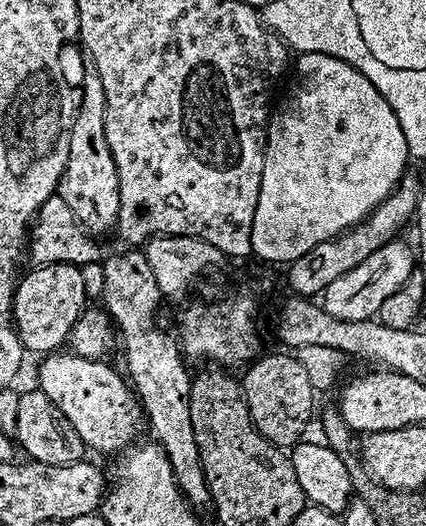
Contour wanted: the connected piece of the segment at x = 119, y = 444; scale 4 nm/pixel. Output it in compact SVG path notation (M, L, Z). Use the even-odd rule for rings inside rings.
M70 351L48 353L40 361L38 389L61 407L88 450L118 454L136 444L135 436L145 429L143 407L120 370L119 374L110 369L106 360L79 357Z

